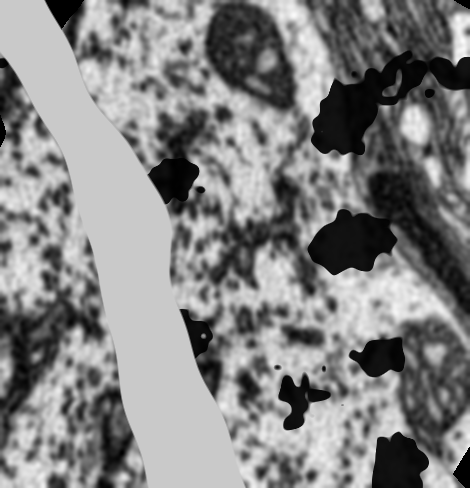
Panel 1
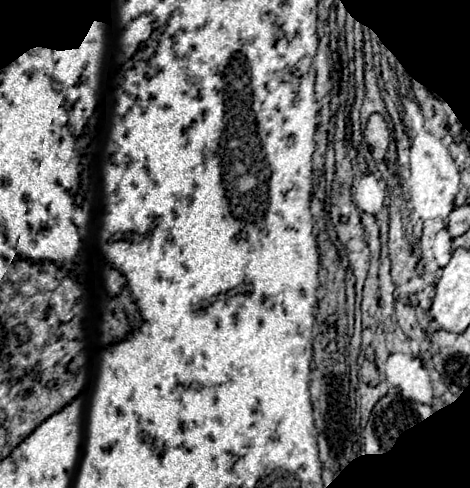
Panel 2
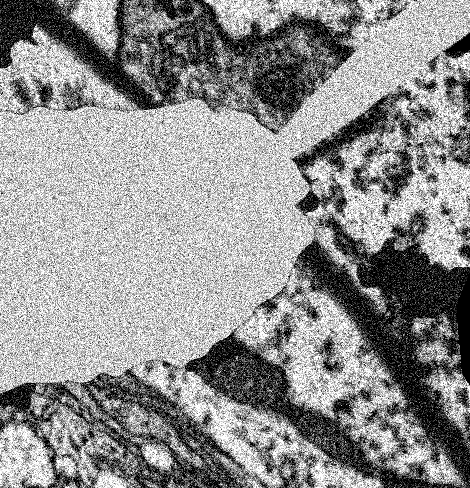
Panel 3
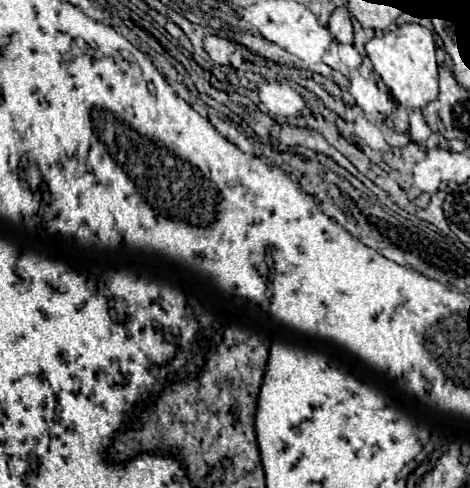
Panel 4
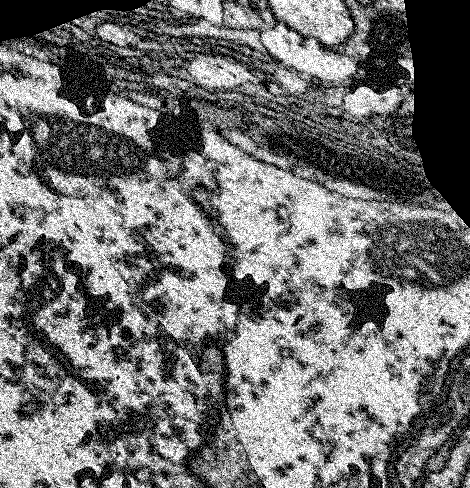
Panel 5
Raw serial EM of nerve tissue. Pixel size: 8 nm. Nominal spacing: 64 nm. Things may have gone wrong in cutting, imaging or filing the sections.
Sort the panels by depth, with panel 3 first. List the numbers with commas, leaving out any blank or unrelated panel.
3, 2, 4, 5, 1

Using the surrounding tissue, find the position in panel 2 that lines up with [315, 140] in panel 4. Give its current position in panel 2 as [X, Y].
[359, 257]

